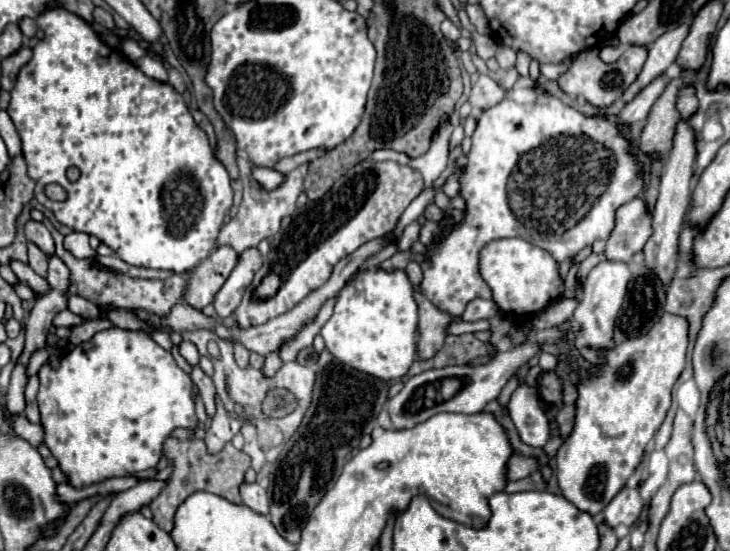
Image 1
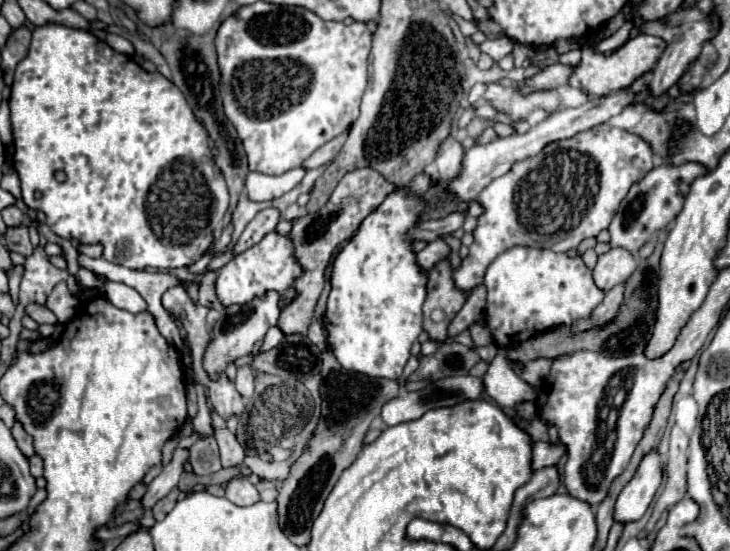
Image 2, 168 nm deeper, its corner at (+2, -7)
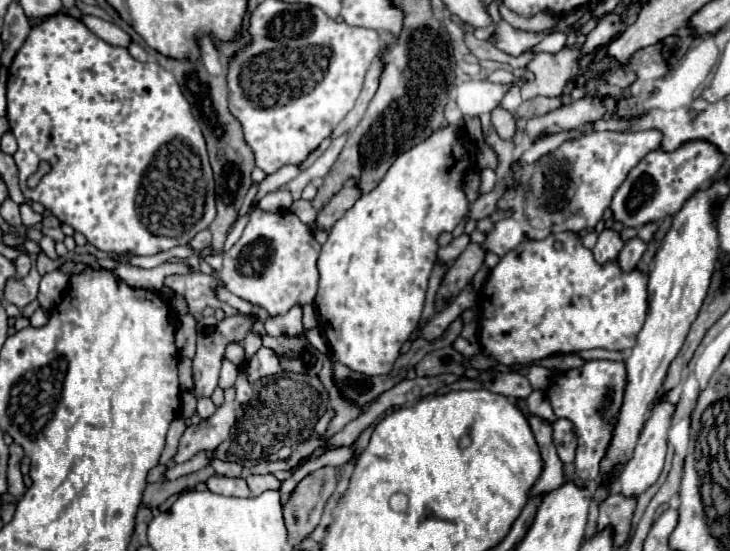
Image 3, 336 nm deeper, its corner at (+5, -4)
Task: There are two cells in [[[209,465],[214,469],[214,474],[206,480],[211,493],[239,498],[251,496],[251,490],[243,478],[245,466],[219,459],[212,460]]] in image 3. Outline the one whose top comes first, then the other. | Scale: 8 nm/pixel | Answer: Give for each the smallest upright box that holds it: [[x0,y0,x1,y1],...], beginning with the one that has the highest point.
[[209,460,246,478],[206,474,251,498]]

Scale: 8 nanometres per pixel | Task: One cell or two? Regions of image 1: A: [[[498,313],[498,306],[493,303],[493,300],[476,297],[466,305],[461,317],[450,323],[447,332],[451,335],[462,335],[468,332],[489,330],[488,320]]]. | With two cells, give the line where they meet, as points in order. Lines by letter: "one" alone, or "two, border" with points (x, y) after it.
A: two, border (458, 319), (464, 321), (487, 320)

